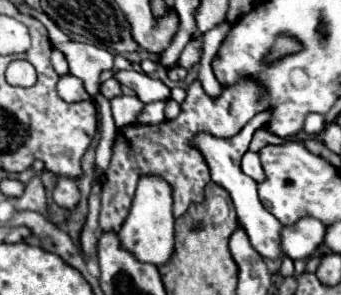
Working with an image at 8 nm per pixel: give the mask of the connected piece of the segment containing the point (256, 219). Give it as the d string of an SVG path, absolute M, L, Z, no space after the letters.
M265 110L261 114L257 114L237 136L229 138L229 140L223 140L223 138L215 138L215 136L209 136L209 134L197 134L195 136L195 146L201 150L201 154L205 156L205 162L211 170L211 180L219 186L223 186L229 194L231 194L231 200L235 204L235 210L237 210L237 220L239 220L239 226L245 230L245 234L249 236L249 242L251 246L265 258L283 258L283 252L281 252L281 246L279 246L279 232L281 232L281 222L259 202L259 194L257 194L257 182L253 178L247 178L247 174L243 174L239 162L243 158L243 154L249 150L249 144L251 144L251 138L255 134L255 130L259 130L263 124L267 124L271 112Z

